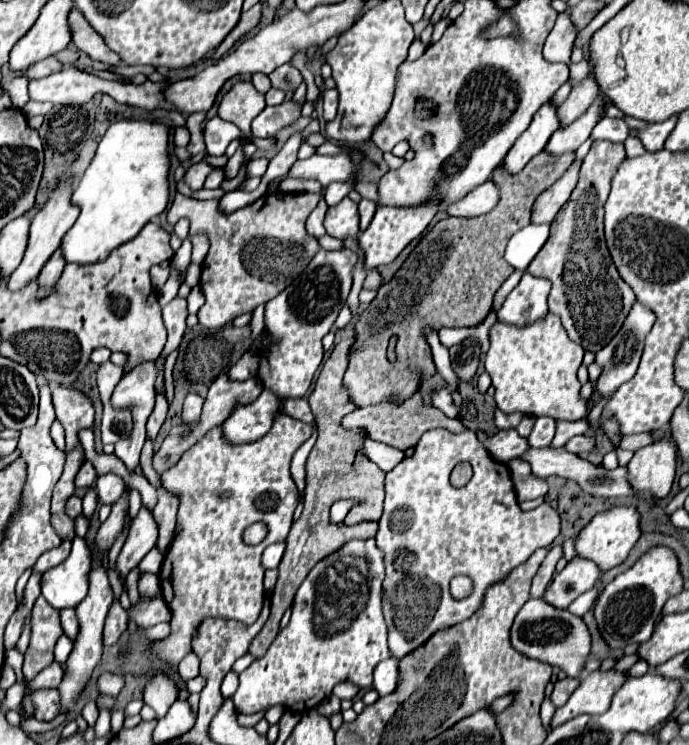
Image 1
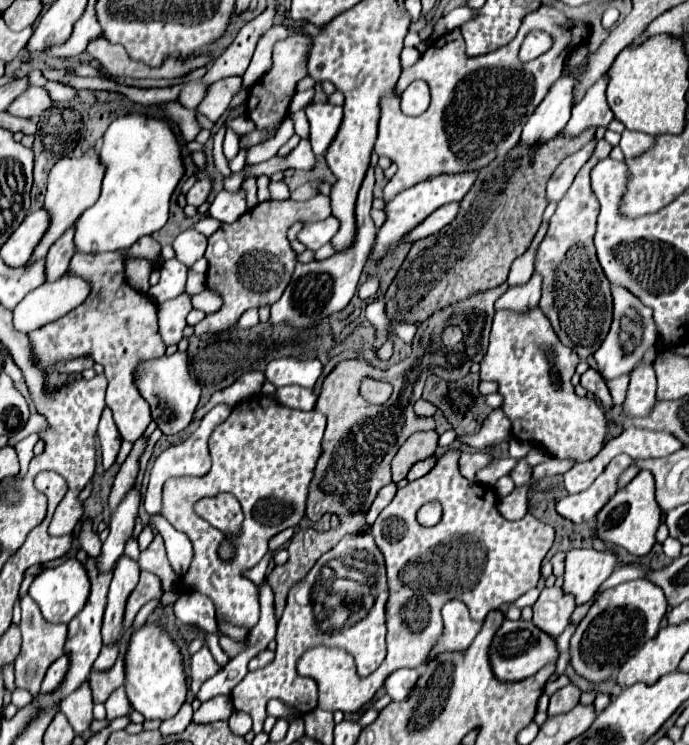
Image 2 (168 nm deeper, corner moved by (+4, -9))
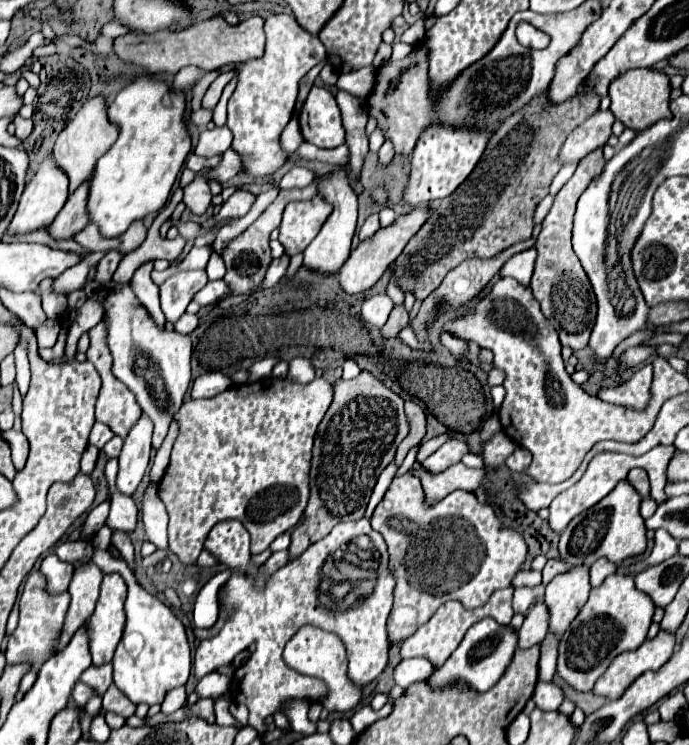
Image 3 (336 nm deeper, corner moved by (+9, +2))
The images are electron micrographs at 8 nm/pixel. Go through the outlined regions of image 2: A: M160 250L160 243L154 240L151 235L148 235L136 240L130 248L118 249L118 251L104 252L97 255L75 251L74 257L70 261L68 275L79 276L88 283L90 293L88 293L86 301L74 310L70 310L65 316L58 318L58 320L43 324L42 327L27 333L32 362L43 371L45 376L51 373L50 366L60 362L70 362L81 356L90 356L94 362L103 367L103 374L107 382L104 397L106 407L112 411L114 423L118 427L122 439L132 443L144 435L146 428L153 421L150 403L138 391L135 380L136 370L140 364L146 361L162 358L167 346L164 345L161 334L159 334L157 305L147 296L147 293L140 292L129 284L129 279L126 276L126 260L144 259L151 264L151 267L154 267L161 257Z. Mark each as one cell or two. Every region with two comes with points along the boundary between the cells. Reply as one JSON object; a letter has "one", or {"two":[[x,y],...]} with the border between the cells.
{"A":"one"}

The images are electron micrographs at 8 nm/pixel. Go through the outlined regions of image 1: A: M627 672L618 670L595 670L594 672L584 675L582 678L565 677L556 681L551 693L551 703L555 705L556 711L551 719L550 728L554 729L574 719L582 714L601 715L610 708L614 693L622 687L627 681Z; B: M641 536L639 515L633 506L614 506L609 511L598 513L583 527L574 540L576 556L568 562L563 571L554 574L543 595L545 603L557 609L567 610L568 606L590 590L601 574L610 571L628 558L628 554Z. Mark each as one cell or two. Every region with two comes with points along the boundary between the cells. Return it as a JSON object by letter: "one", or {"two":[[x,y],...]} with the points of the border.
{"A":{"two":[[582,678],[567,700],[556,708]]},"B":{"two":[[576,556],[593,561],[601,573]]}}

